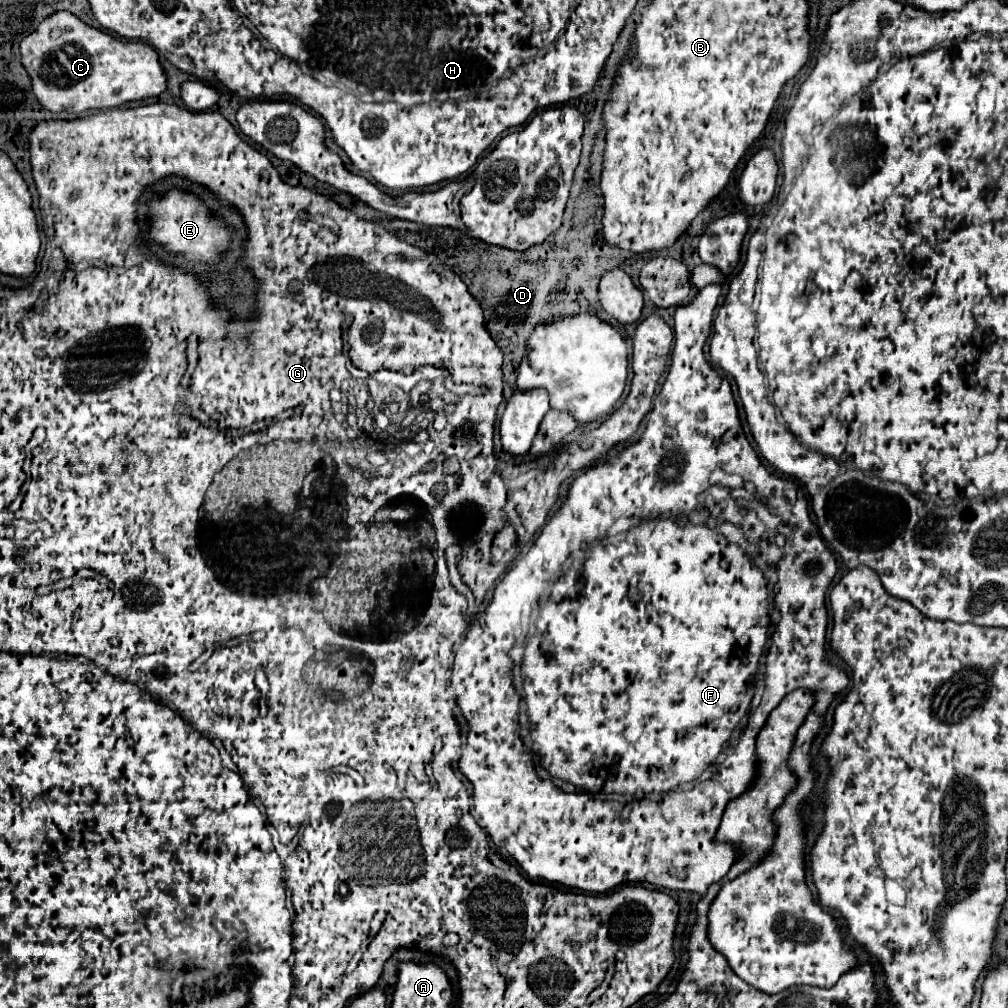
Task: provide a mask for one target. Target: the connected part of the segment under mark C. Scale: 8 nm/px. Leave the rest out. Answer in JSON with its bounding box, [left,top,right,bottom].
[20,12,168,116]

